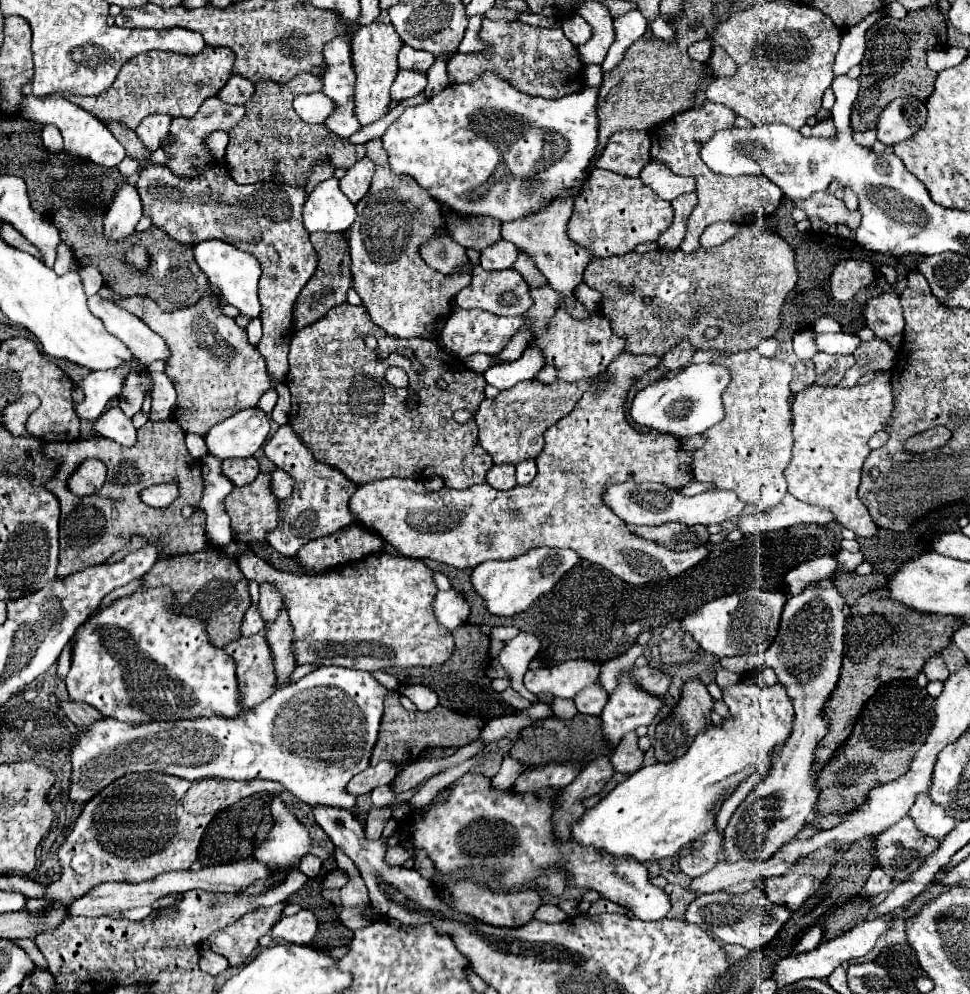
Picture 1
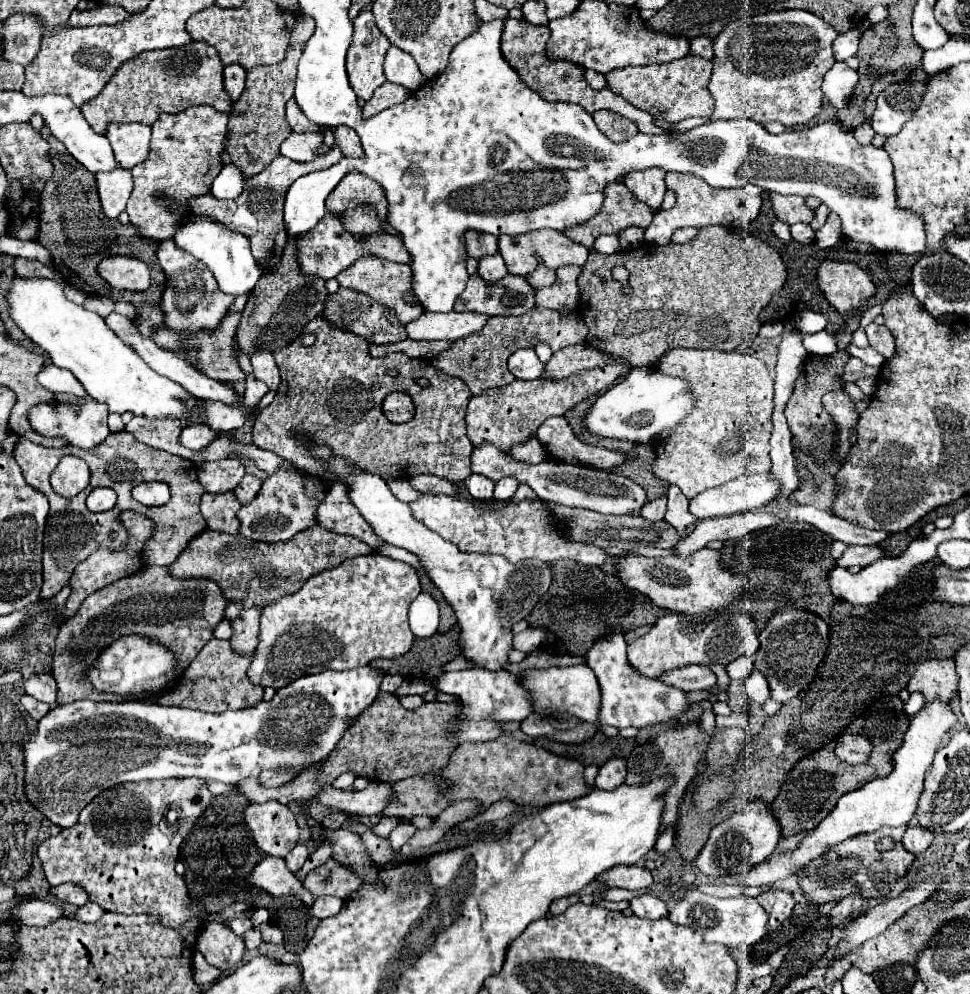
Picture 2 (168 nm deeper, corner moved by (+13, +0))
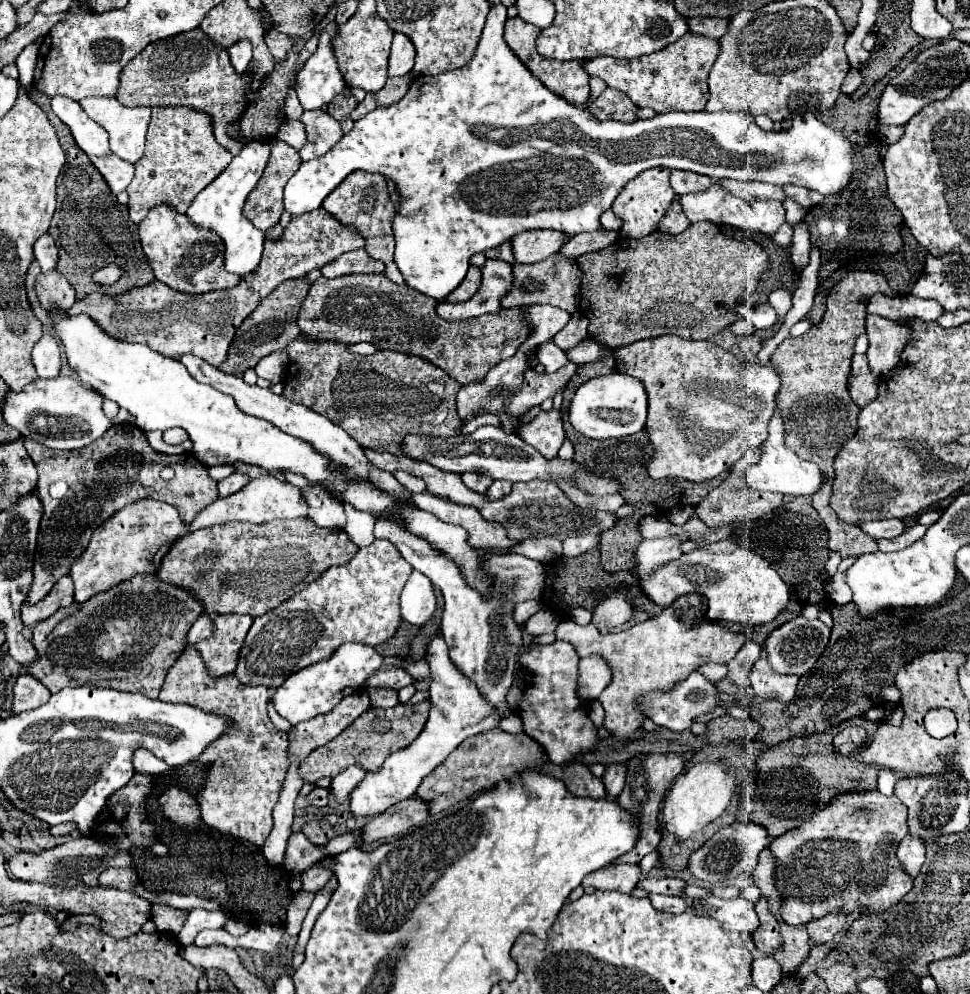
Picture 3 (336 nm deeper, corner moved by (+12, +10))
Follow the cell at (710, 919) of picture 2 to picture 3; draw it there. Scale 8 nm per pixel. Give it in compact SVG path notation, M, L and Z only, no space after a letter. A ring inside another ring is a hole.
M708 891L706 897L696 899L688 911L694 915L704 915L704 917L712 917L716 919L724 931L728 933L740 933L740 939L744 941L746 949L750 951L752 959L765 956L754 944L752 935L760 921L758 921L758 913L754 909L756 905L750 903L748 899L744 899L742 895L736 899L720 899L716 895L712 895Z

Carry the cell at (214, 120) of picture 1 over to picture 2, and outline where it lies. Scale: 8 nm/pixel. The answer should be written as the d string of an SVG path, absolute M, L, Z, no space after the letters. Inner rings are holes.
M191 107L177 115L161 113L159 119L151 125L151 151L147 161L133 167L135 189L127 203L129 223L139 227L143 239L163 241L175 235L177 227L183 223L183 211L171 209L167 203L157 197L165 197L175 201L185 209L189 199L209 193L213 179L221 171L221 155L225 153L225 137L227 137L227 115L215 109Z

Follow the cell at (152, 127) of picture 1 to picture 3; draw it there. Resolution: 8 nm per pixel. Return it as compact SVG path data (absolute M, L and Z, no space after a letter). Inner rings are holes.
M88 97L80 101L82 109L90 119L94 119L98 125L102 125L110 135L110 149L114 155L128 163L136 163L144 155L144 143L146 143L146 131L150 123L150 107L124 107L114 97Z

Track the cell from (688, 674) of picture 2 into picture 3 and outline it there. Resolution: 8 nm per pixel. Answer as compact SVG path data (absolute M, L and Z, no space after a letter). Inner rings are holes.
M706 663L706 665L700 665L698 667L698 673L702 673L708 681L720 681L726 677L728 669L726 665L716 665L716 663Z

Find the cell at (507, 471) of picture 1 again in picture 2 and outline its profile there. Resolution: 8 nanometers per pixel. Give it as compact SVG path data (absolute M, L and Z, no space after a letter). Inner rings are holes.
M473 473L473 475L469 475L469 479L465 479L465 487L467 487L469 495L473 495L475 499L483 499L485 501L485 499L491 499L495 483L491 483L491 479L487 479L483 475Z

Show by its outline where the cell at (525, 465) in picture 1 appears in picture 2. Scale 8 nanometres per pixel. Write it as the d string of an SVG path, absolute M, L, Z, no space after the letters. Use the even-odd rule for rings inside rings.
M507 477L507 479L501 479L495 483L495 499L497 501L507 501L515 491L517 491L517 481Z

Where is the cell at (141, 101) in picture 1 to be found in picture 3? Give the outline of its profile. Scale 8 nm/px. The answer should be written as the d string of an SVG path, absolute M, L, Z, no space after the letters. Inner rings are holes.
M202 29L186 31L168 39L150 43L142 53L138 53L120 75L120 87L114 95L124 107L156 107L156 105L188 105L198 107L214 117L216 139L224 149L238 155L242 143L232 141L226 135L226 125L238 119L244 111L244 91L248 87L248 77L238 75L230 65L228 51L222 45L210 41Z

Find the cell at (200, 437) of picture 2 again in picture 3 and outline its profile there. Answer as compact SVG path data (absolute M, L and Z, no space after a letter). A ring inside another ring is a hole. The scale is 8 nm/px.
M180 427L164 431L164 441L170 443L170 445L180 445L180 443L184 443L186 439L188 439L188 435L186 435L186 431L180 429Z

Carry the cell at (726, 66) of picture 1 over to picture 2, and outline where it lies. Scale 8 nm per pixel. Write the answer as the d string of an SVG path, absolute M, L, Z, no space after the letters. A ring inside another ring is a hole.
M695 37L693 41L691 41L691 51L689 53L693 53L693 55L701 55L701 57L705 57L705 59L713 59L713 43L711 43L711 39L709 37Z

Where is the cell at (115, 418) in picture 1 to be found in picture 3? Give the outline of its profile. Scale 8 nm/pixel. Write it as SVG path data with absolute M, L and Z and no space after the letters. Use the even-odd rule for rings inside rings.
M56 377L36 379L20 393L8 391L2 411L8 425L16 427L22 437L30 437L50 449L80 449L94 443L110 425L114 425L102 411L102 395L82 385L78 379Z

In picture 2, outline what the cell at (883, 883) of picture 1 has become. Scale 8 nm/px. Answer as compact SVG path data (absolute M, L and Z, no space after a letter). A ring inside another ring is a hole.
M859 893L847 895L841 903L833 905L833 909L829 911L829 925L831 927L841 927L863 903L865 903L865 899Z

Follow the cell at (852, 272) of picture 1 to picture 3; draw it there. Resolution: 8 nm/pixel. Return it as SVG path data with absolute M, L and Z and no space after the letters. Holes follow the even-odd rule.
M852 271L848 273L842 281L838 281L828 299L826 299L826 315L824 319L814 325L806 335L802 337L788 337L786 341L782 341L778 345L778 349L774 351L774 355L770 357L770 363L776 365L782 373L782 389L776 395L778 407L782 409L782 417L784 417L784 429L786 429L786 447L792 449L798 457L806 459L806 461L814 461L822 475L824 475L824 483L822 487L810 497L814 509L818 511L818 515L822 517L822 521L826 523L826 529L830 533L828 539L828 547L832 551L838 551L842 557L848 555L862 555L862 553L872 553L876 551L876 541L872 537L868 537L866 533L862 533L856 525L848 525L842 519L838 519L838 515L834 513L834 509L828 505L828 499L832 495L832 479L834 479L834 469L832 469L832 461L836 457L836 453L840 451L840 447L856 433L856 417L860 413L860 407L852 403L852 399L848 397L846 391L846 383L850 379L850 359L854 355L854 341L856 337L864 331L864 317L866 317L866 303L872 295L876 293L884 293L884 295L892 295L892 289L888 285L888 281L872 271Z

